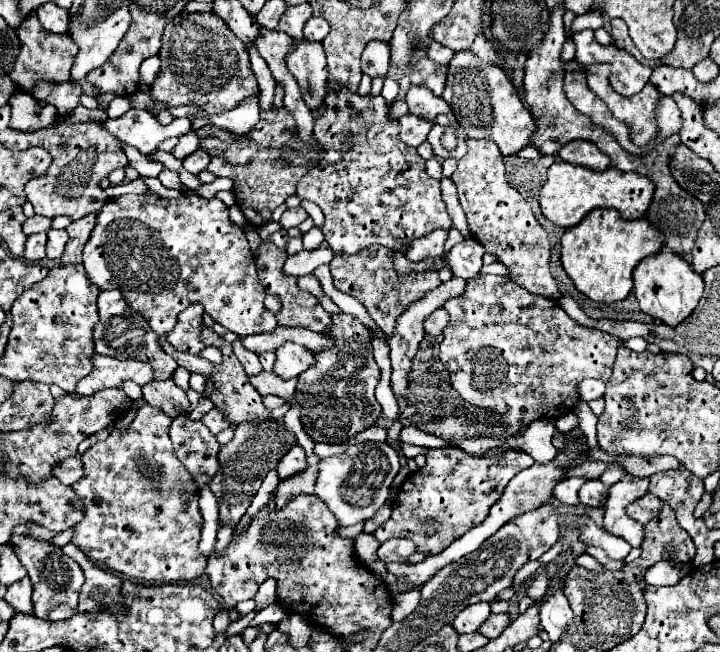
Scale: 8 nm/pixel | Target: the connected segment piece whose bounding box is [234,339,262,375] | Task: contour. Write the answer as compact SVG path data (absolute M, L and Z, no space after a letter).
M240 339L234 341L234 353L236 353L238 361L244 365L244 369L246 369L248 375L258 375L260 373L262 365L258 361L258 355L252 353L252 351L248 351L248 349L244 349L244 345L240 345Z

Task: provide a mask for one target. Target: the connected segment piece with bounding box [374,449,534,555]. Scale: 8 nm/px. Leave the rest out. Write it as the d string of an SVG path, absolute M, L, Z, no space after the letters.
M430 449L426 459L428 463L422 469L406 477L398 489L396 503L392 503L390 519L374 533L380 543L392 537L406 537L416 543L416 551L426 555L444 551L456 537L480 525L490 507L502 497L508 481L534 463L524 451L508 451L502 457L478 459L462 449Z

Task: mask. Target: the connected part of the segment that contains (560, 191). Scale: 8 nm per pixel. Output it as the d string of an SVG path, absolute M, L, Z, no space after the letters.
M556 161L548 169L548 181L540 191L540 205L542 213L554 225L568 229L580 223L586 217L586 213L590 213L596 207L614 207L620 211L622 219L642 219L652 201L652 193L654 185L650 183L650 179L638 173L622 173L612 167L608 171L592 171L582 165Z

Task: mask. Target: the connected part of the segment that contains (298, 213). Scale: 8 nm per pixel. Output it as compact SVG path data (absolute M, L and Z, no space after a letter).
M294 207L294 209L286 209L286 211L282 213L280 223L282 223L284 229L290 229L290 227L300 225L304 219L308 219L308 213L306 213L302 207Z

